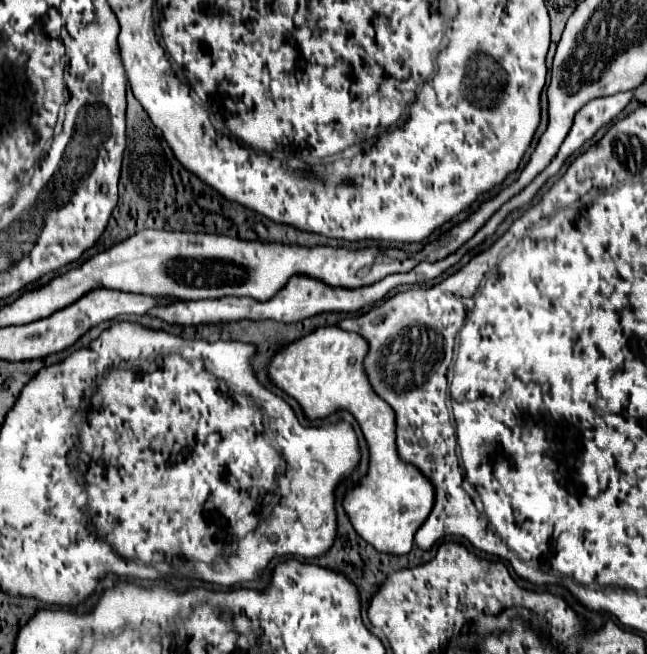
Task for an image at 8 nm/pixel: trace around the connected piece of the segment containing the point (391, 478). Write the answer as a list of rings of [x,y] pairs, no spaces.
[[[337,325],[321,327],[281,349],[269,363],[269,377],[277,387],[299,401],[309,419],[327,417],[337,409],[353,413],[369,443],[371,465],[361,485],[347,493],[343,507],[355,531],[377,551],[405,555],[413,547],[417,529],[433,509],[435,489],[415,465],[399,459],[395,445],[395,411],[373,391],[369,377],[365,375],[363,359],[367,351],[369,343],[361,335]]]

